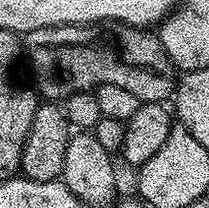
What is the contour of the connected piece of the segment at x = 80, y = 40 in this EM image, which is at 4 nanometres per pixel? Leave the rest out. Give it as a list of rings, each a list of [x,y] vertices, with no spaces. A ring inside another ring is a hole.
[[[82,23],[64,27],[46,27],[26,32],[21,43],[25,59],[31,62],[39,91],[51,101],[62,101],[75,91],[94,89],[102,84],[117,85],[117,89],[134,93],[140,103],[163,103],[172,98],[177,86],[177,70],[162,47],[158,34],[141,27],[126,27],[123,23]]]

